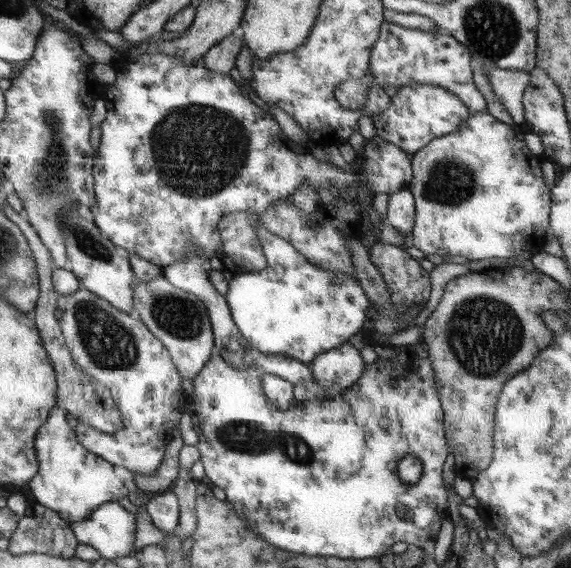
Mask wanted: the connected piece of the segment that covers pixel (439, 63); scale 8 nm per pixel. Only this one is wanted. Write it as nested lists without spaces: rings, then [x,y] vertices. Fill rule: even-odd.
[[[385,21],[380,36],[374,44],[370,56],[370,72],[360,80],[346,80],[338,84],[335,96],[342,108],[362,109],[369,102],[368,85],[376,81],[382,87],[385,84],[395,87],[418,85],[437,85],[454,93],[472,113],[487,112],[489,104],[484,100],[481,90],[474,85],[474,67],[472,50],[461,44],[457,38],[440,30],[409,29],[403,25]]]

